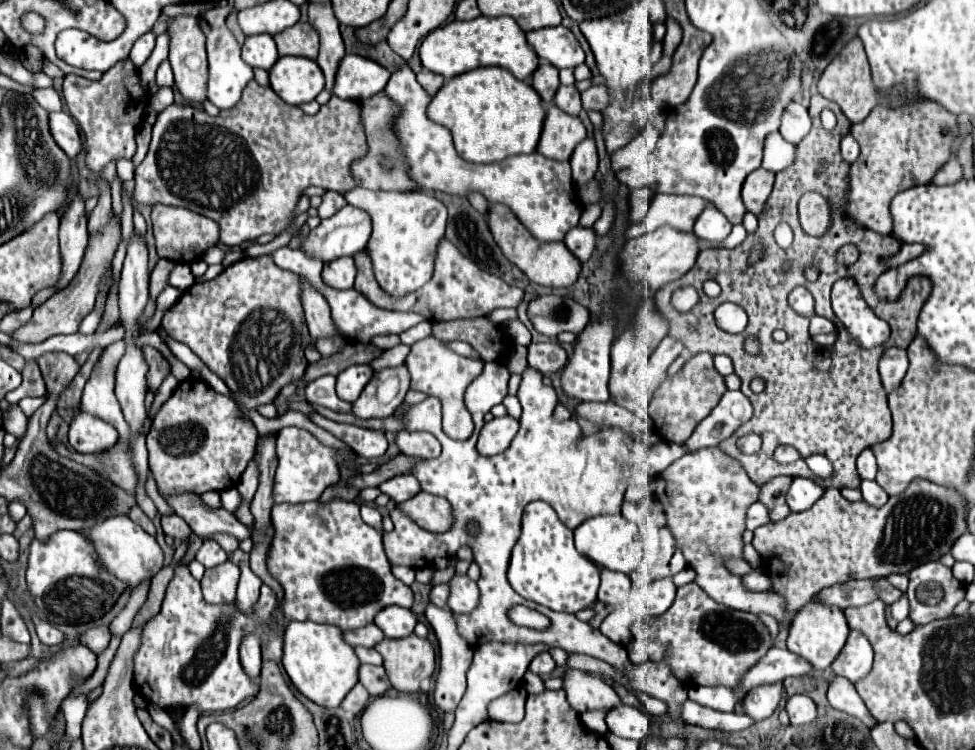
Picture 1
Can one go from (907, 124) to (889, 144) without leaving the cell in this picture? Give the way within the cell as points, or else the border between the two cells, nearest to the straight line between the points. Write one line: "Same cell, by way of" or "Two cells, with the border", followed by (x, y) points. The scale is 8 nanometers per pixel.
Same cell, by way of (888, 139)

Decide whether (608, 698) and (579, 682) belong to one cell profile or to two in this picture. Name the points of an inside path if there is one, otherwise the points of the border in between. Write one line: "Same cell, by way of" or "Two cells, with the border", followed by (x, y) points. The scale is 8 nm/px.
Same cell, by way of (584, 683)

